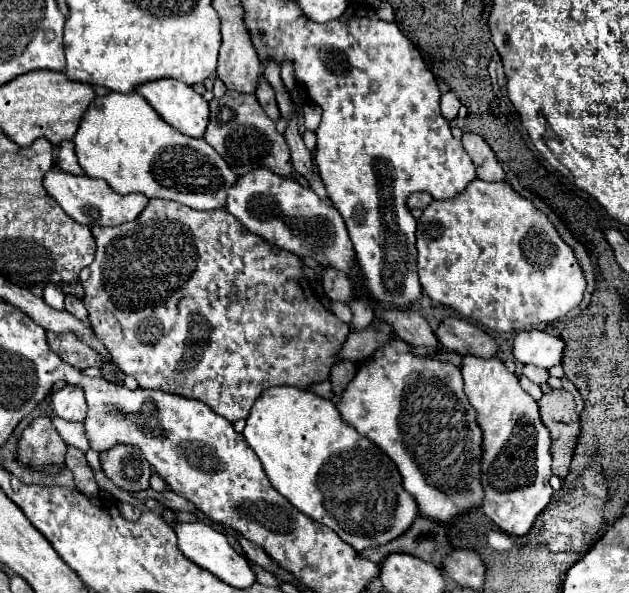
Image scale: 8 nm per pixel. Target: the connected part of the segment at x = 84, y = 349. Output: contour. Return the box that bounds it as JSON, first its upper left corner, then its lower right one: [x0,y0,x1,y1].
[48,332,102,370]

